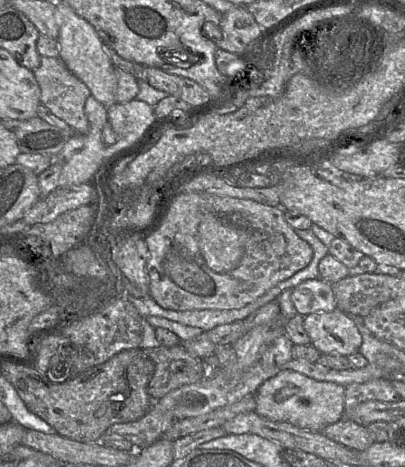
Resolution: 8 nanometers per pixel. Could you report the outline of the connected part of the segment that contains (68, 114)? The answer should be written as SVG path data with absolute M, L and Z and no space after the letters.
M41 57L41 63L33 71L40 87L40 101L55 116L65 121L78 134L86 134L89 122L85 115L84 106L91 95L88 87L77 78L64 64L60 57Z

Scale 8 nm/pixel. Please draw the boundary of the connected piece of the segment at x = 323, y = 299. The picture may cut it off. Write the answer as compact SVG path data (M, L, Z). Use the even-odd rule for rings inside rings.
M320 278L300 283L293 289L291 299L298 314L302 316L337 309L332 284Z

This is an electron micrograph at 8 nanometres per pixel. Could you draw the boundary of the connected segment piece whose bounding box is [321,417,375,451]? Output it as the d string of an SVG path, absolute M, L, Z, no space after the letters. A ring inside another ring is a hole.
M345 417L326 426L321 433L327 438L357 451L366 450L375 443L367 427L358 425Z

